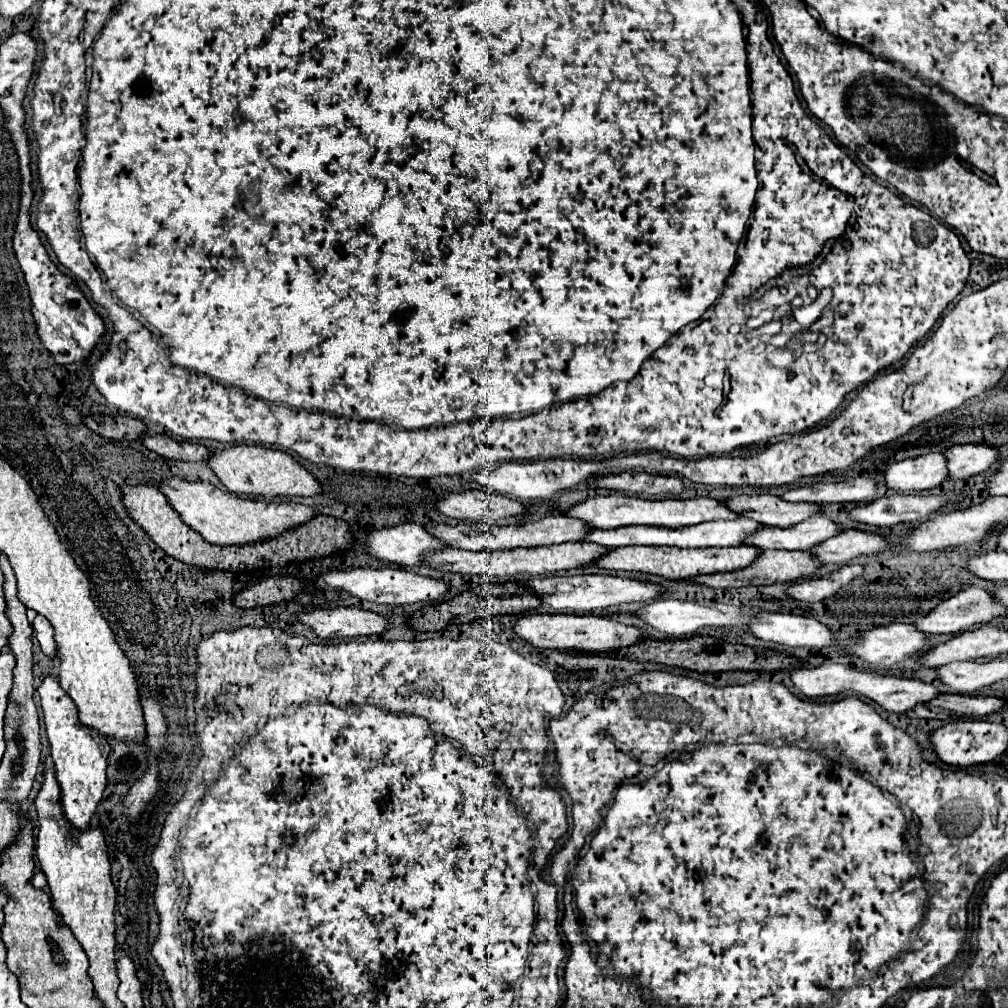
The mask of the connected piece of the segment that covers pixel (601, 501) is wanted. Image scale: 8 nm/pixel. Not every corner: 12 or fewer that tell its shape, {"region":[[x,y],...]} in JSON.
{"region":[[594,496],[564,512],[590,528],[680,528],[738,518],[712,498]]}

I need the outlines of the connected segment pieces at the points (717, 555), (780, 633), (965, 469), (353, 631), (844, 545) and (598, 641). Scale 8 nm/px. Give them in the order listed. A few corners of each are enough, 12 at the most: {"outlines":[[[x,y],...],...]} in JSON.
{"outlines":[[[610,548],[594,564],[668,580],[732,572],[756,548]],[[760,612],[748,622],[756,638],[824,648],[834,634],[818,620]],[[958,444],[944,452],[948,478],[982,474],[998,460],[984,444]],[[360,608],[300,612],[318,638],[380,634],[388,620]],[[844,530],[816,548],[820,564],[848,564],[886,546],[876,532]],[[526,614],[514,634],[534,648],[618,650],[644,638],[602,616]]]}

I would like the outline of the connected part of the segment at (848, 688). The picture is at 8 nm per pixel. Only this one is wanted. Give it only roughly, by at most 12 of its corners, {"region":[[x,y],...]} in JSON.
{"region":[[846,664],[792,670],[808,700],[842,692],[906,712],[938,694],[932,684]]}

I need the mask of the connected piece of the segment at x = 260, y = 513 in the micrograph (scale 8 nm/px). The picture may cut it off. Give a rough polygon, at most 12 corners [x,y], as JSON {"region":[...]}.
{"region":[[166,478],[180,520],[218,546],[274,538],[314,518],[298,502],[256,500]]}

